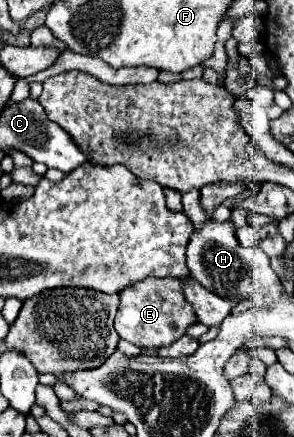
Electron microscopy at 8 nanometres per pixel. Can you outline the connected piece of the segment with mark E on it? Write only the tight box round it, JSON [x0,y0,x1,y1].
[115,278,197,350]

